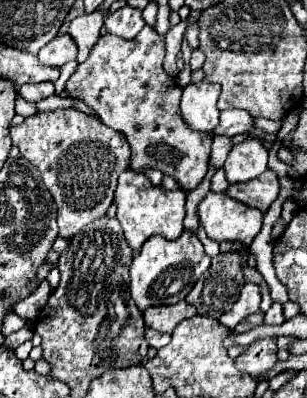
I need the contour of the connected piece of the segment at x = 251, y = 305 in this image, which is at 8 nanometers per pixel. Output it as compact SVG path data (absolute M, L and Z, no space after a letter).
M244 284L244 288L240 290L238 300L232 304L232 308L225 312L219 319L220 323L230 329L234 329L236 324L244 318L248 318L250 314L260 310L260 286L256 284Z

